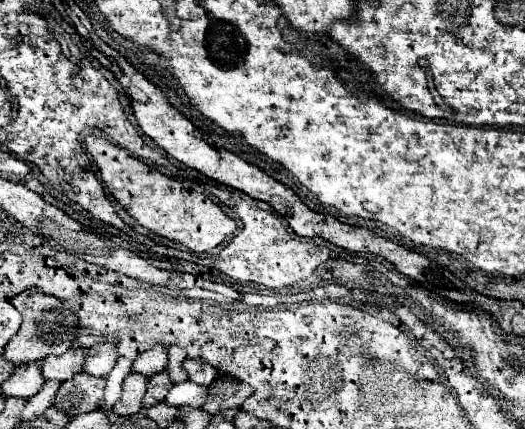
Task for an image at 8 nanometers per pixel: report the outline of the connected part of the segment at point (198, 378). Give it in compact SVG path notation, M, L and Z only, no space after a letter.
M186 359L184 361L184 369L186 369L186 373L188 373L188 379L190 381L196 381L198 385L210 385L212 381L214 381L214 377L216 377L216 369L210 365L210 363L206 363L204 359Z

